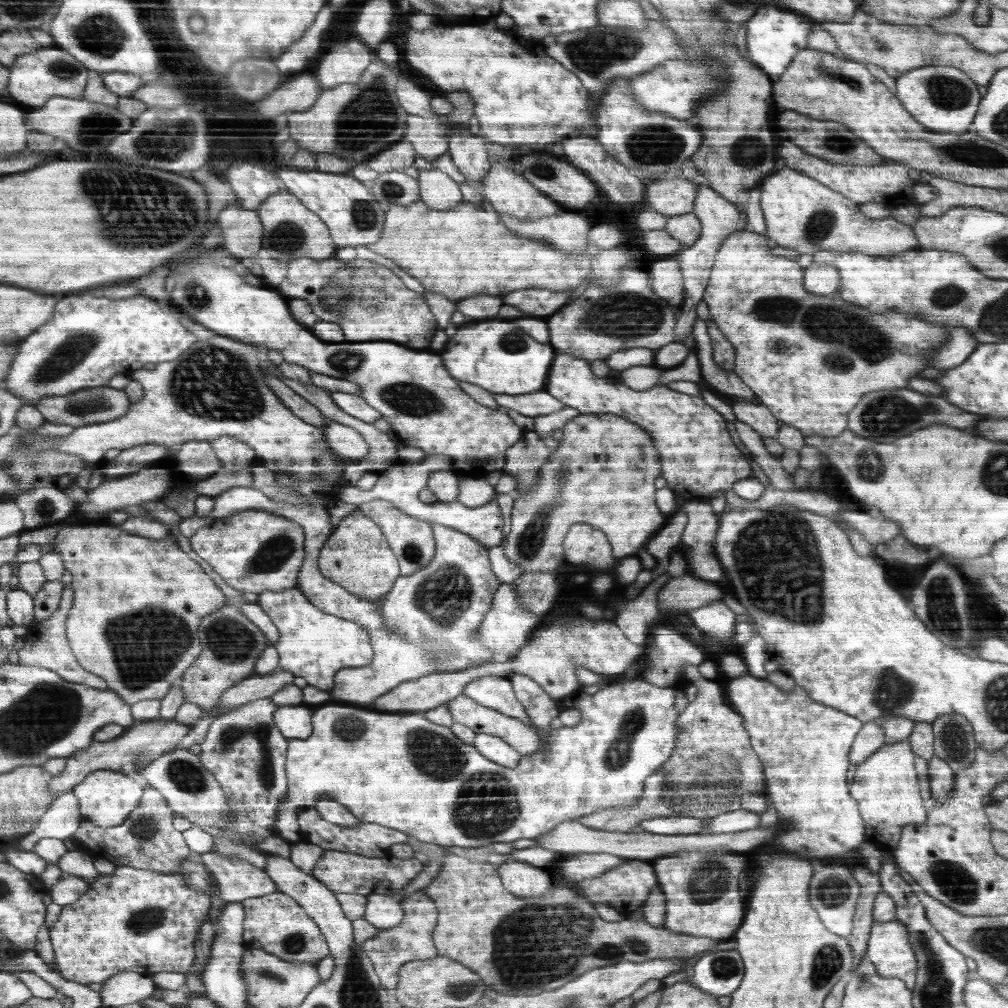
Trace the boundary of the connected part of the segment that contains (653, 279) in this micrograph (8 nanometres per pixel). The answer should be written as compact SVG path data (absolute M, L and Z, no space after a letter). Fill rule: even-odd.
M676 256L660 258L646 267L649 286L658 299L664 300L670 307L678 307L686 298L682 266Z

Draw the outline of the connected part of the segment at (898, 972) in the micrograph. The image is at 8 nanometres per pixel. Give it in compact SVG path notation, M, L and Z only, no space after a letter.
M898 920L892 922L874 922L867 942L868 960L872 961L880 976L903 980L909 989L914 989L918 978L918 958L911 944L908 926Z

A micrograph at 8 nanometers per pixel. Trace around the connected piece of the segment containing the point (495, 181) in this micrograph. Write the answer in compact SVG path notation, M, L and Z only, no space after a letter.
M502 162L491 164L488 174L484 176L481 184L483 197L489 209L498 214L512 216L514 220L538 220L538 218L552 216L558 212L558 206L556 206L556 202L552 202L551 197L540 192L535 186L530 186L530 182L526 178L522 178L522 174L518 174L516 170L510 170L507 165L502 166Z

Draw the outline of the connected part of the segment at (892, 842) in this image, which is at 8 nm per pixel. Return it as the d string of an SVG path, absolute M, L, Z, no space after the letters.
M910 740L897 742L894 745L884 745L876 753L873 753L864 763L860 763L854 770L856 775L851 785L851 796L860 810L867 830L866 842L873 844L882 850L893 851L902 842L903 828L908 824L927 823L930 815L927 802L922 798L922 790L919 789L918 769L916 757L910 746Z

